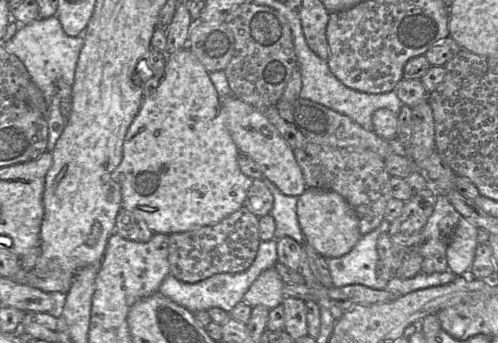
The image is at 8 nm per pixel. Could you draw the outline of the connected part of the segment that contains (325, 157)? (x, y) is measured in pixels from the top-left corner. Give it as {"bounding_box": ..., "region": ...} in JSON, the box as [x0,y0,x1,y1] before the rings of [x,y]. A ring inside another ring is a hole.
{"bounding_box":[294,143,390,235],"region":[[[310,143],[294,149],[307,188],[330,190],[340,194],[355,210],[359,219],[359,230],[365,235],[382,223],[390,194],[390,175],[381,156],[370,150],[355,151]]]}

